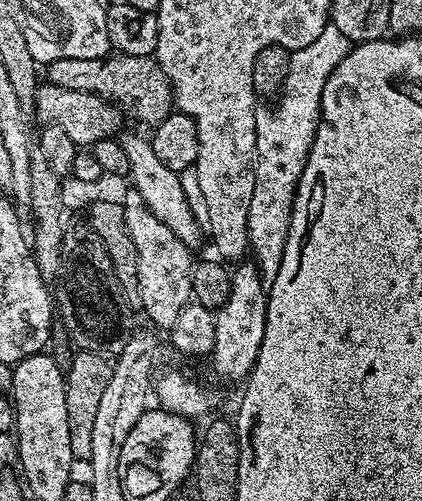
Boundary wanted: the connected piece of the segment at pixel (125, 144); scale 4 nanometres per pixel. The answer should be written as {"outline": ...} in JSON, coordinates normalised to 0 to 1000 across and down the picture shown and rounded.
{"outline":[[[303,267],[296,275],[282,277],[284,291],[296,299],[299,311],[306,315],[306,335],[310,339],[308,359],[313,359],[320,385],[336,391],[341,405],[355,415],[355,423],[365,423],[365,431],[374,431],[374,439],[384,439],[403,455],[403,463],[412,463],[412,471],[422,471],[422,479],[431,479],[450,495],[464,495],[474,483],[474,459],[479,467],[479,451],[464,445],[464,435],[455,429],[455,411],[445,405],[445,387],[436,381],[436,371],[427,365],[429,349],[408,341],[393,325],[365,307],[365,295],[358,281],[348,273],[329,275],[322,267]]]}

